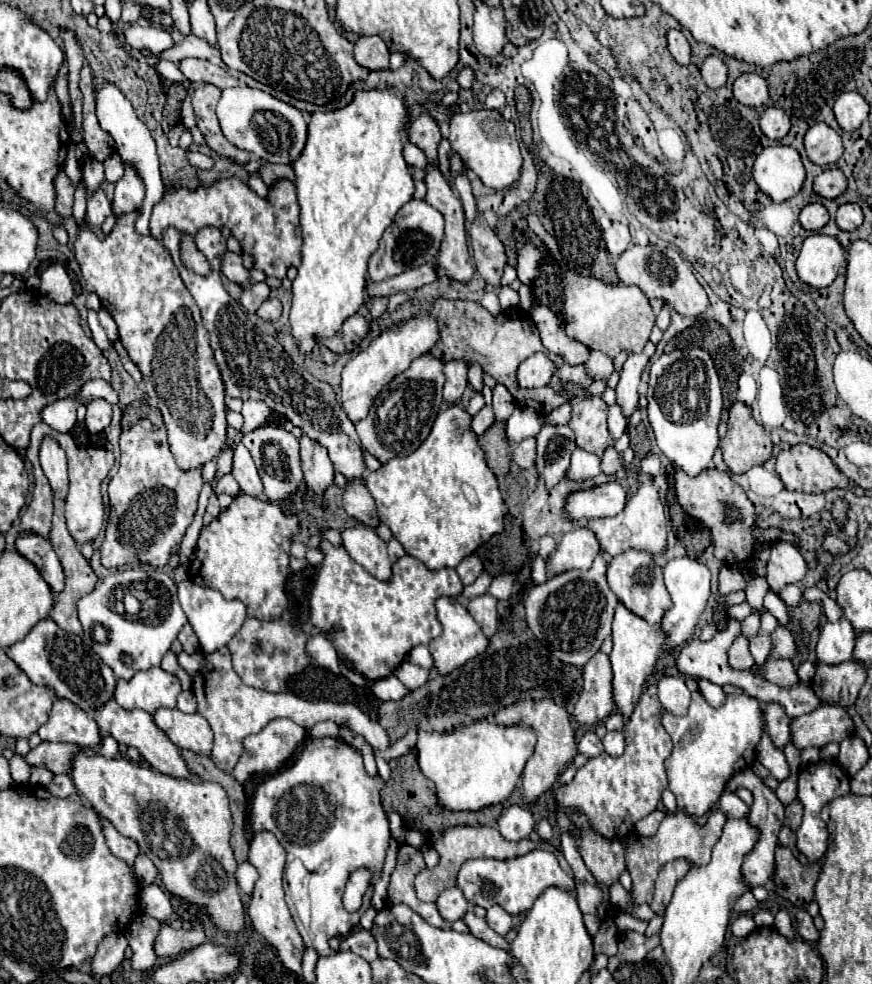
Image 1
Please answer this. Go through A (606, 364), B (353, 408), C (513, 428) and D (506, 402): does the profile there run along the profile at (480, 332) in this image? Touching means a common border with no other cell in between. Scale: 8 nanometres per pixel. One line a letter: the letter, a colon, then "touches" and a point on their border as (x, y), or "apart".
A: touches (588, 372)
B: touches (439, 331)
C: touches (530, 407)
D: touches (507, 390)

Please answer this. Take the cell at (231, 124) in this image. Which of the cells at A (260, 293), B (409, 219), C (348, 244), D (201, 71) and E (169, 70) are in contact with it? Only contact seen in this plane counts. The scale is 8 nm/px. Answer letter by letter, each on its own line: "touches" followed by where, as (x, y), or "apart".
A: apart
B: apart
C: touches (305, 139)
D: touches (231, 87)
E: apart

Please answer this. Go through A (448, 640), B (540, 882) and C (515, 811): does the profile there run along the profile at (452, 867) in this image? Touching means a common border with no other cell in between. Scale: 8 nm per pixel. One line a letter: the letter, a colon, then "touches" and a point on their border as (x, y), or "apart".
A: apart
B: touches (513, 857)
C: touches (510, 840)

